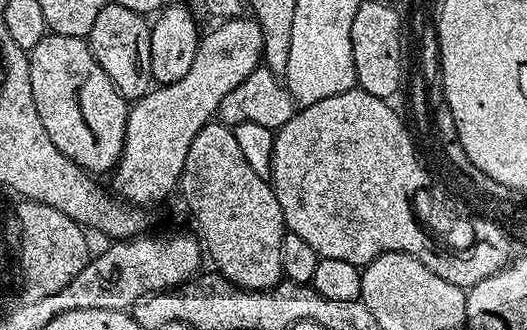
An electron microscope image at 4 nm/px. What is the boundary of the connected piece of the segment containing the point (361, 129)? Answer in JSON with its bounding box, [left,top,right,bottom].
[270,88,496,288]

